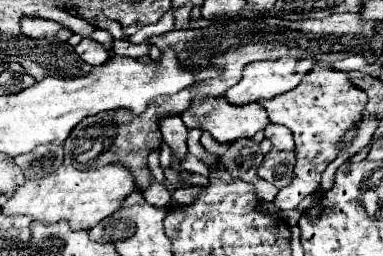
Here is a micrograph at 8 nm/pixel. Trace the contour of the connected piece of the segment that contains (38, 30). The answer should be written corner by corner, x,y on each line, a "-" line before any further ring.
22,17
20,29
26,37
32,39
48,39
48,41
68,41
73,35
67,27
47,19
36,19
36,17

